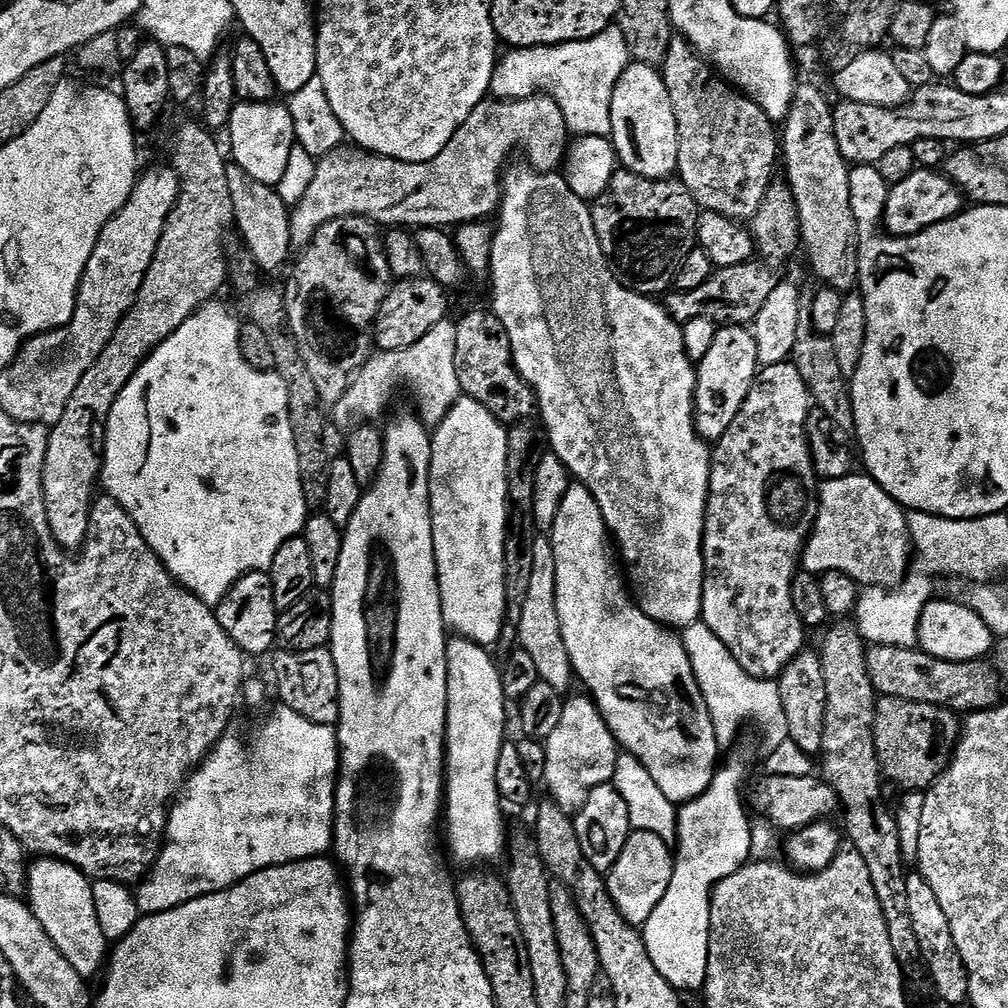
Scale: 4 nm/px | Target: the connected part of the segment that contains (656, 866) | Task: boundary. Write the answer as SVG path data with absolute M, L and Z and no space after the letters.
M633 830L630 832L617 861L606 873L608 894L626 923L643 926L650 918L650 914L654 914L654 906L662 902L662 894L666 894L666 886L670 886L673 859L664 838L654 833Z

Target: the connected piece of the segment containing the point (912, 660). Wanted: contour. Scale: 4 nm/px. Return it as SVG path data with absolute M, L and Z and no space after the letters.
M877 644L867 649L864 662L868 678L881 697L889 696L899 700L947 708L953 714L983 712L997 707L1002 700L1000 697L1002 684L997 670L983 659L966 662L935 660L933 656L927 656L919 650L911 652L905 646L891 648Z

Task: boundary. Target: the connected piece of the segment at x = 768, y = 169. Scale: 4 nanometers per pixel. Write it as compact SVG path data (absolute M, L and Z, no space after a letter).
M676 38L669 43L668 52L664 55L664 62L662 65L662 79L664 82L664 89L668 95L668 104L672 108L672 117L676 123L676 153L678 154L676 172L678 173L680 183L692 193L697 205L699 205L703 211L720 214L724 218L735 222L743 222L742 220L744 220L744 222L751 221L752 217L760 211L762 198L768 194L768 189L771 188L774 183L772 167L778 164L778 132L773 122L769 120L755 101L741 94L731 84L721 79L721 77L713 71L709 63L701 59L683 39Z

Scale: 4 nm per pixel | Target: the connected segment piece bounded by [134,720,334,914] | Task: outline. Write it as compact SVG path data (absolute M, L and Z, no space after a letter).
M280 720L266 721L249 748L236 736L221 736L167 809L168 841L163 841L148 875L135 889L137 909L144 914L165 912L194 898L232 888L255 872L327 853L324 851L334 842L334 816L329 809L314 810L312 806L317 778L315 746L298 729L288 729Z

